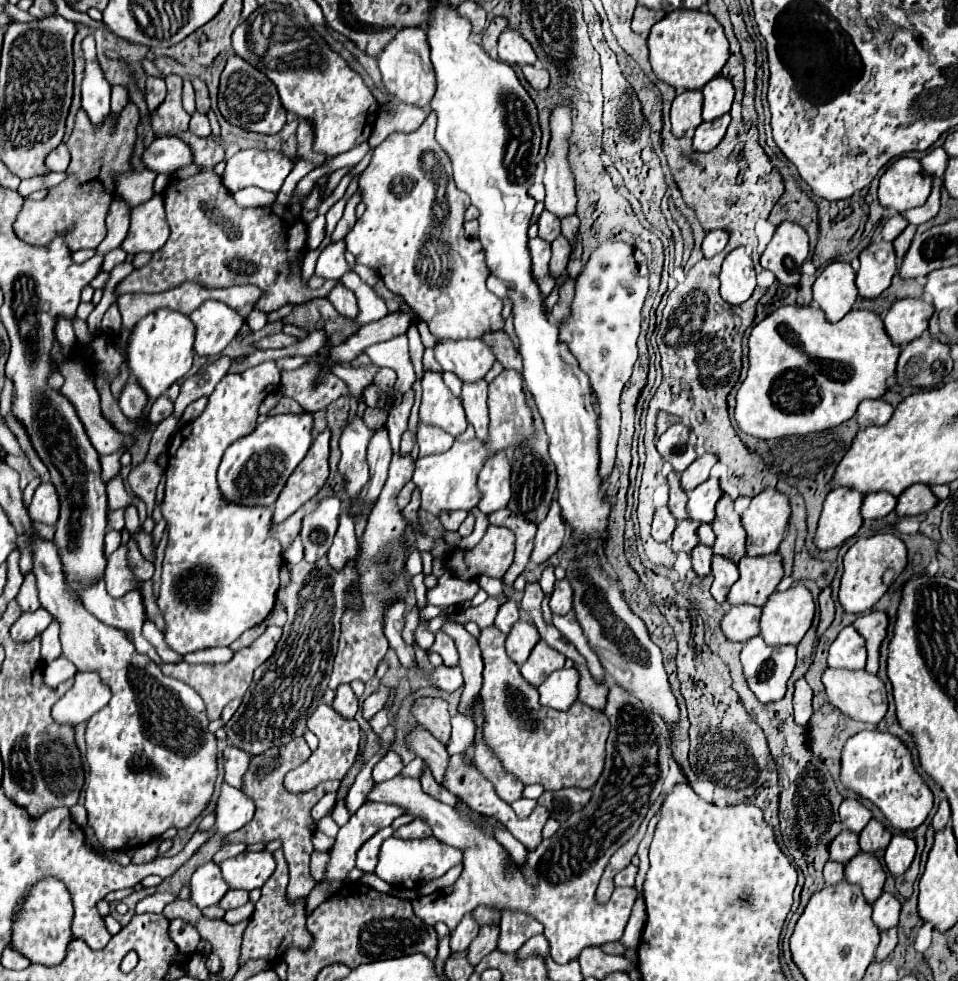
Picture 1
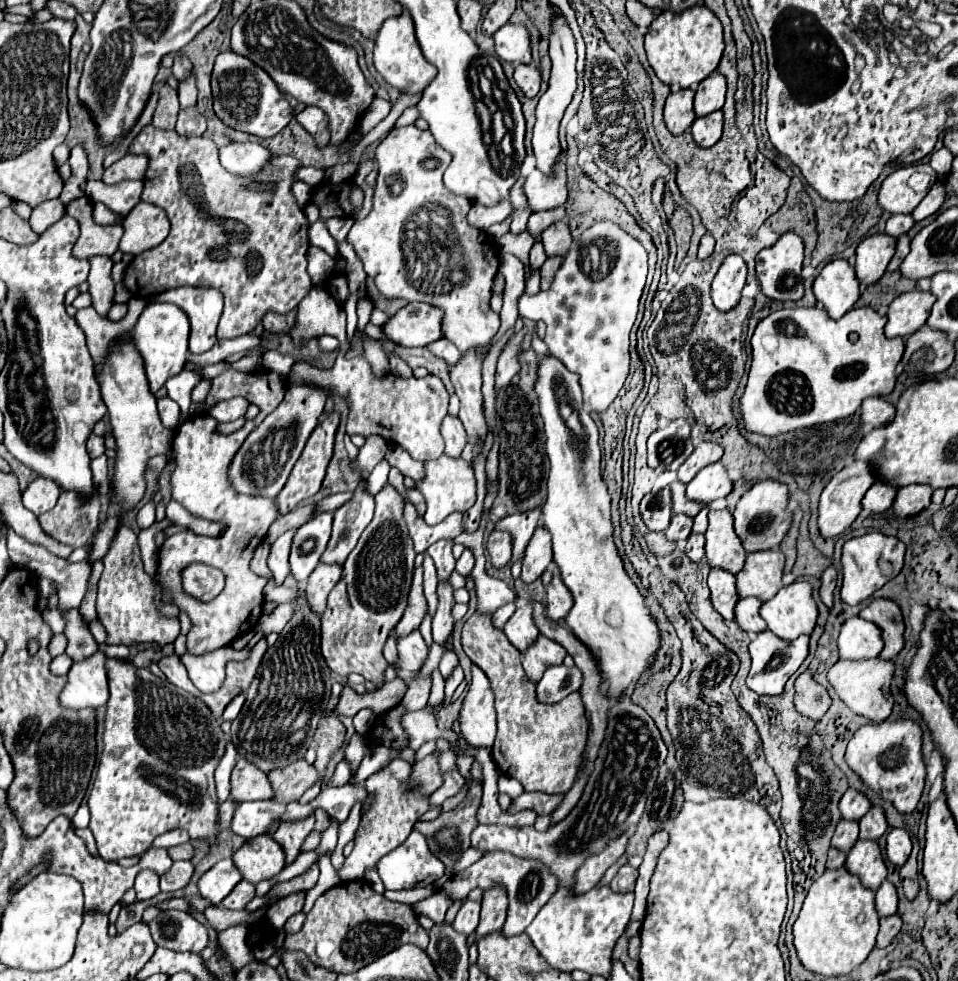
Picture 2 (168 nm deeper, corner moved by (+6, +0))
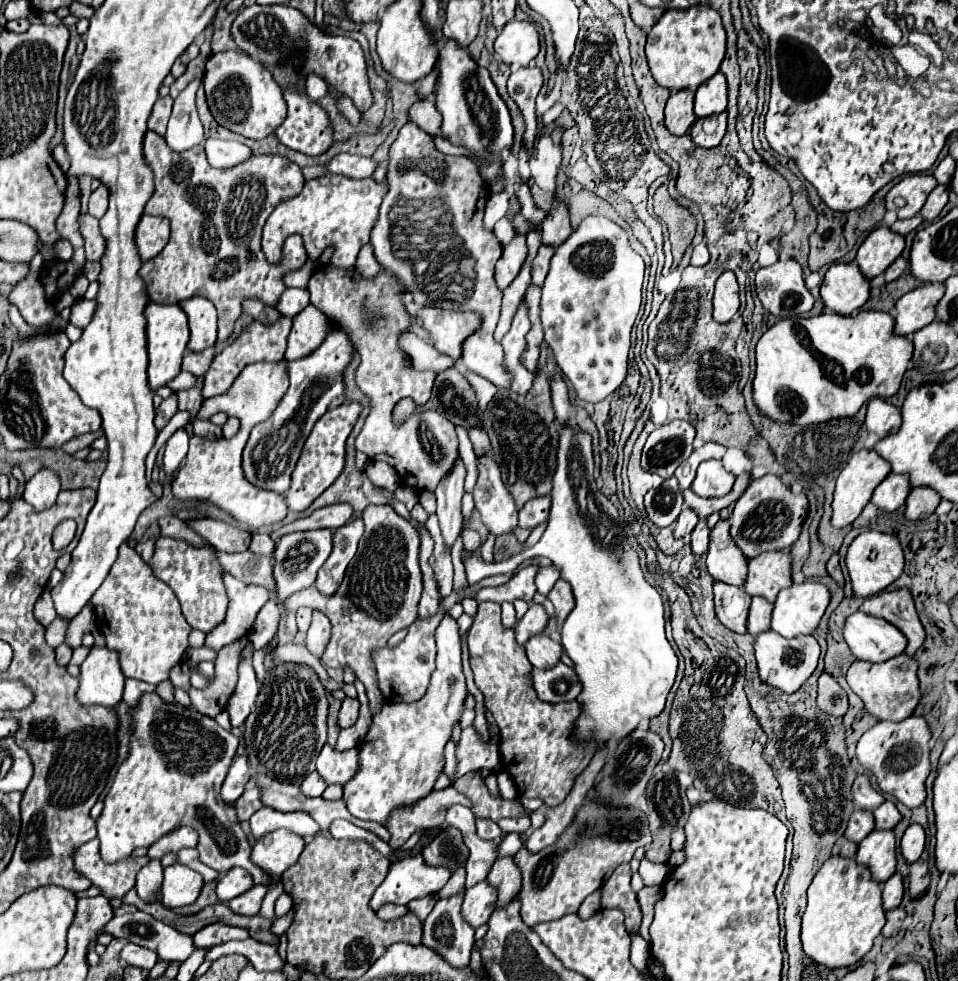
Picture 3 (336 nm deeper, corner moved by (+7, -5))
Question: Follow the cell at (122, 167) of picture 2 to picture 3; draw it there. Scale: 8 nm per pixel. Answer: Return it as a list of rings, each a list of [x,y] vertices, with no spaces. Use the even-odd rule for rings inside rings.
[[[99,185],[93,193],[91,193],[91,199],[89,199],[89,215],[101,219],[107,211],[107,187],[105,185]]]

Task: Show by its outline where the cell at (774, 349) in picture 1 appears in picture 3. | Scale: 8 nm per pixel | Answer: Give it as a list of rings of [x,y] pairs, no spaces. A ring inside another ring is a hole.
[[[859,311],[855,315],[821,313],[817,317],[783,319],[775,323],[757,343],[757,375],[753,379],[753,399],[759,411],[781,423],[813,425],[837,417],[855,415],[871,397],[893,397],[913,355],[907,337],[893,335],[895,319],[885,311]]]

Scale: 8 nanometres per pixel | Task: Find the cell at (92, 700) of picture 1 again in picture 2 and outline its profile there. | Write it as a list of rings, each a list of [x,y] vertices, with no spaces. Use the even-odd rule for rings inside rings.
[[[98,650],[86,662],[72,664],[68,682],[60,694],[60,704],[70,710],[100,708],[108,702],[108,678],[104,670],[106,654]]]

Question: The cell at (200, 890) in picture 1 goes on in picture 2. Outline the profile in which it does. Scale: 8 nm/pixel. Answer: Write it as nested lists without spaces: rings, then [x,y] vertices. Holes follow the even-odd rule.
[[[226,858],[200,876],[198,890],[202,898],[220,904],[222,898],[226,898],[240,880],[242,878],[238,878],[238,870],[234,870],[234,864],[230,862],[230,858]]]

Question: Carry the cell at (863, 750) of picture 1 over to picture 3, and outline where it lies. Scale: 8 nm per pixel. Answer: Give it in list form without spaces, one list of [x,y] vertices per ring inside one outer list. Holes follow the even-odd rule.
[[[913,715],[899,723],[881,721],[873,729],[869,729],[857,743],[857,759],[863,767],[873,771],[881,791],[895,795],[907,807],[915,809],[923,805],[927,799],[925,781],[931,771],[929,741],[931,741],[931,729],[923,717]]]

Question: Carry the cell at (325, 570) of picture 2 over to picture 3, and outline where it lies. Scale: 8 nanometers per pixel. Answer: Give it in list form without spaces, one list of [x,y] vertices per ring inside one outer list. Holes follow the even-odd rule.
[[[315,611],[313,613],[313,623],[307,631],[307,649],[313,655],[321,657],[327,649],[329,639],[331,639],[331,623],[325,615],[321,615],[321,611]]]

